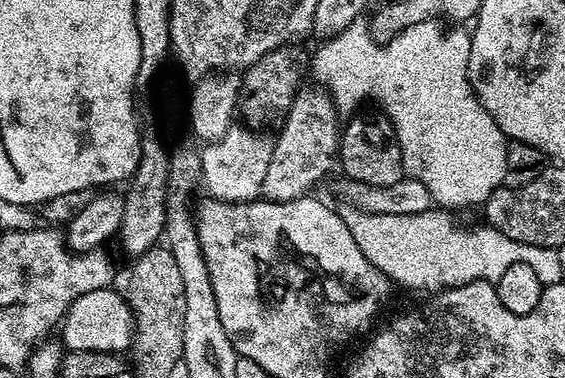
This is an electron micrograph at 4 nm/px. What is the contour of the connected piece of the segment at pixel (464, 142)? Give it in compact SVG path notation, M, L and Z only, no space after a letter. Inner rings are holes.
M358 18L354 20L348 27L345 28L345 30L341 30L341 32L331 38L328 38L327 40L324 40L321 43L321 47L314 53L312 59L311 59L311 71L309 67L309 75L311 78L311 75L313 77L312 82L316 86L322 87L323 90L326 90L327 93L331 97L332 101L332 107L336 110L336 112L343 117L349 117L352 116L356 111L354 111L365 99L373 98L375 99L382 107L384 113L382 114L386 117L386 120L388 123L390 123L392 130L395 132L395 139L398 141L398 147L401 149L401 157L402 157L402 165L404 174L408 178L413 178L415 180L419 180L422 182L423 185L426 186L427 189L429 189L432 198L434 199L434 202L445 209L454 209L453 207L465 207L467 205L475 205L475 207L482 205L498 188L499 186L502 186L504 184L504 175L507 172L507 144L508 139L504 132L501 130L501 128L497 125L495 121L493 121L493 117L489 116L488 111L484 108L483 105L481 105L479 99L475 95L475 91L471 87L471 80L468 77L468 63L469 63L469 49L471 48L471 37L470 32L465 29L449 29L445 31L444 27L446 27L444 24L441 24L438 20L431 20L429 22L418 22L417 25L411 25L407 26L406 29L399 31L397 34L391 36L390 39L381 41L376 41L373 38L373 33L370 29L370 24L364 19L364 18Z

